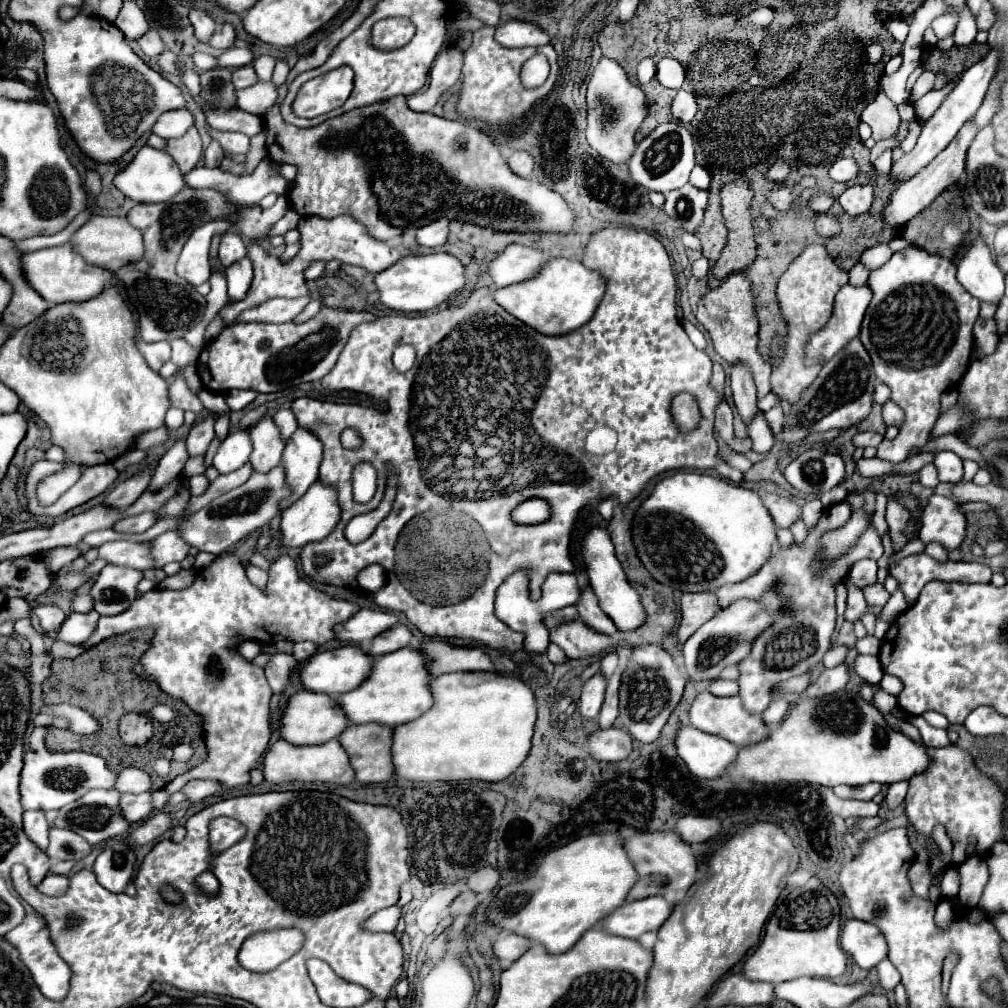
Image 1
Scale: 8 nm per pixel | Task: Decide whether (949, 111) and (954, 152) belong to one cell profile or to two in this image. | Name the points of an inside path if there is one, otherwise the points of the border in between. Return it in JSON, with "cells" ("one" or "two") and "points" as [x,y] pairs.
{"cells":"two","points":[[901,183],[912,179],[915,175],[919,174],[919,171],[927,167],[953,141],[961,127],[965,124],[965,121],[973,118]]}

